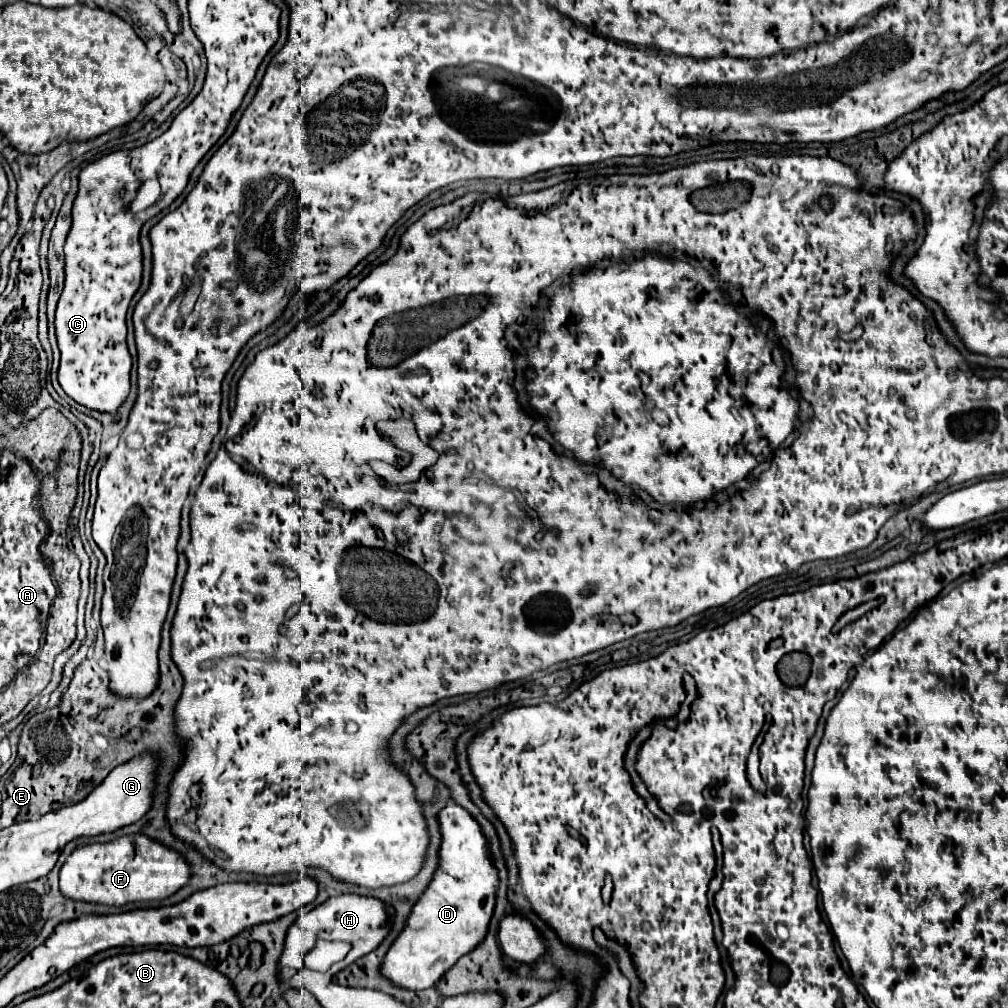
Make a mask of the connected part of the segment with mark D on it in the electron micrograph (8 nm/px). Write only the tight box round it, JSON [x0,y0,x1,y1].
[380,803,498,991]

